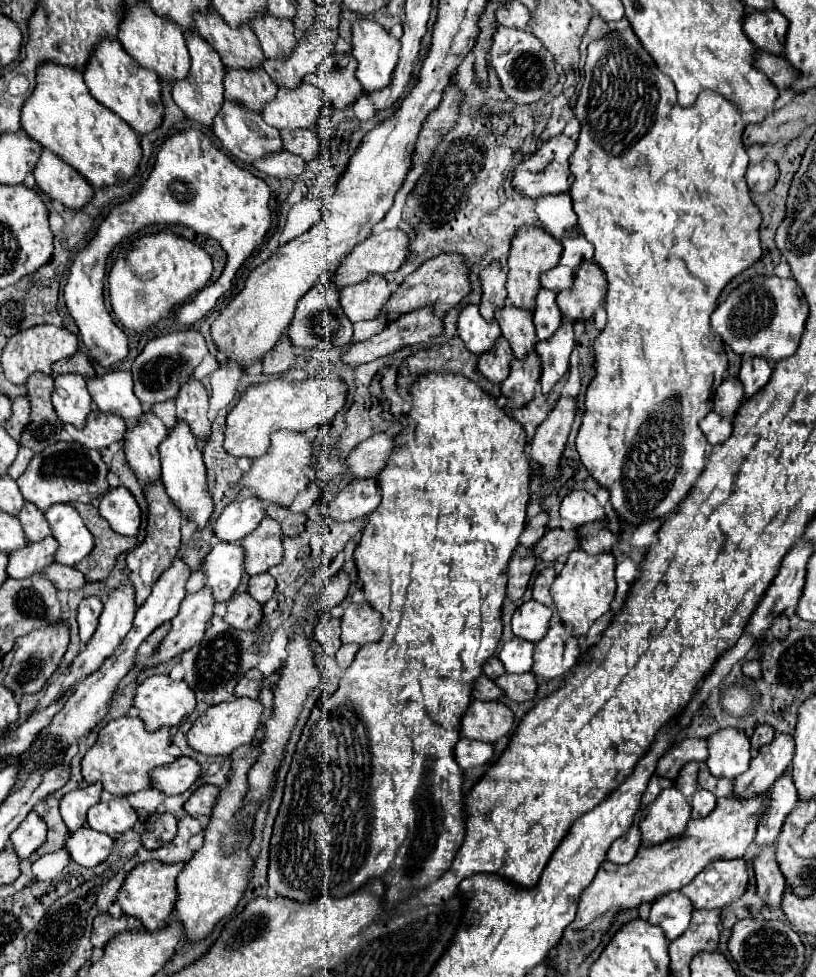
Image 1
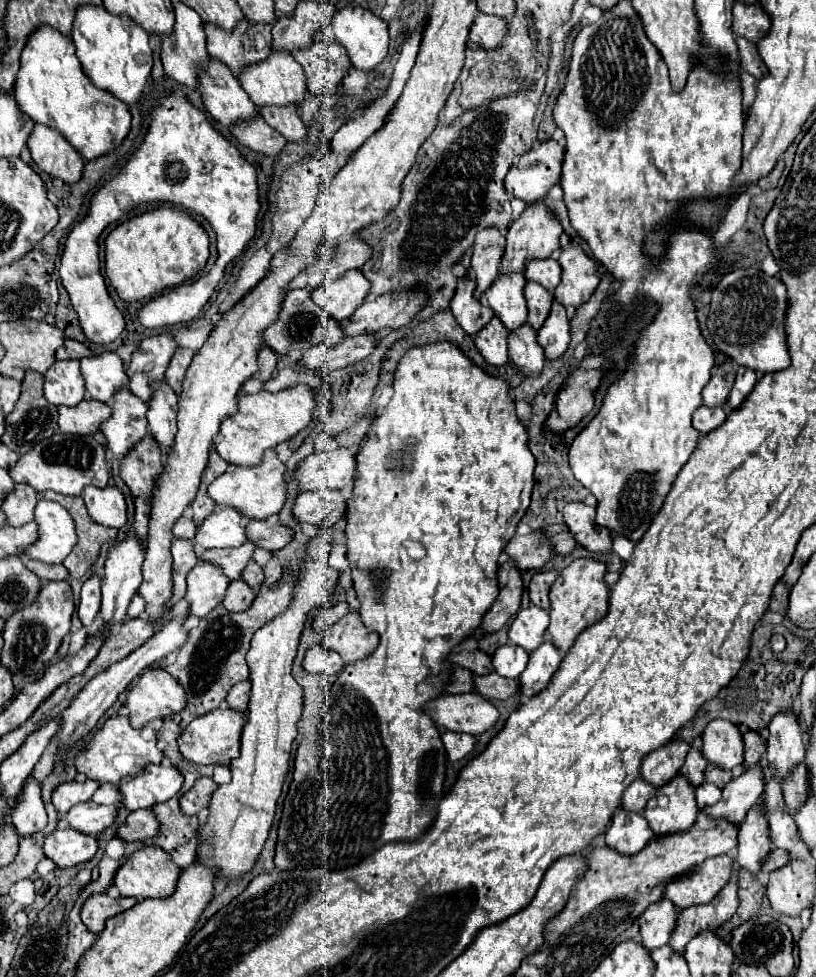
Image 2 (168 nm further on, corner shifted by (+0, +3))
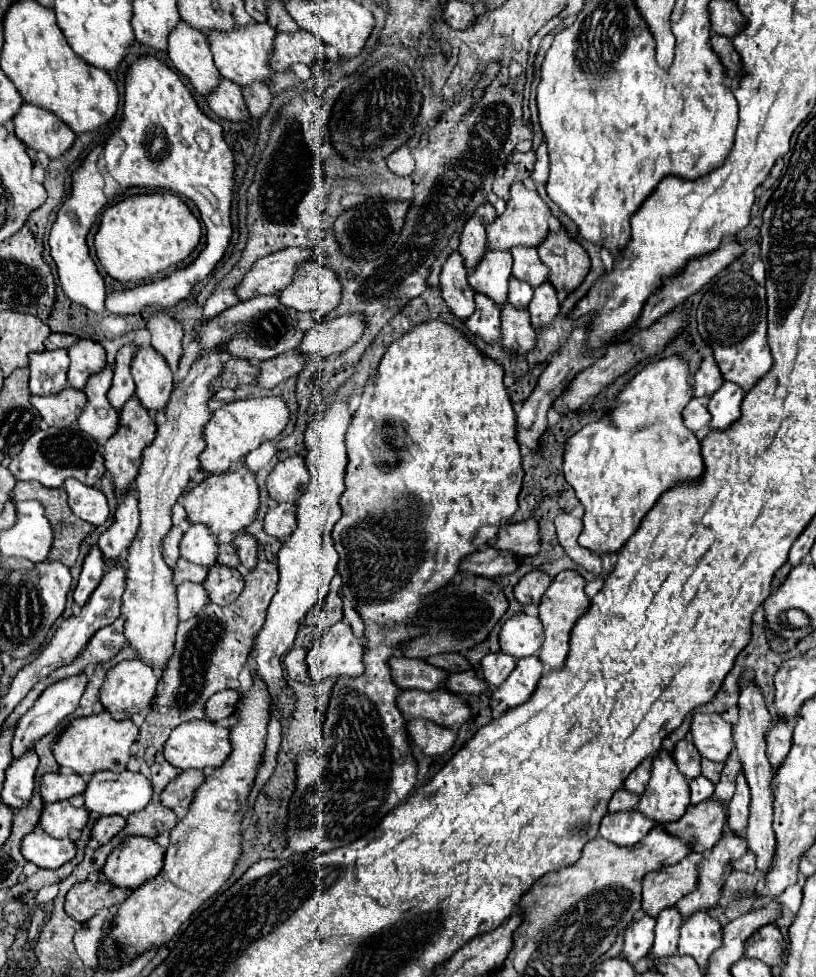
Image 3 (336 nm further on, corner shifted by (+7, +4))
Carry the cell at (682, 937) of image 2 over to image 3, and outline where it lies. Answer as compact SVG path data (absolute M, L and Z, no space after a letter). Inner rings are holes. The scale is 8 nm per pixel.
M724 826L722 838L710 852L704 854L704 860L698 864L698 886L688 892L682 900L678 900L678 910L688 918L698 910L710 910L718 904L720 888L726 882L730 864L748 852L748 842L744 836Z

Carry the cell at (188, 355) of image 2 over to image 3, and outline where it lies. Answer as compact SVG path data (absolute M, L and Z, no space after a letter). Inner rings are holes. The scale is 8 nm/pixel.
M152 312L146 318L146 328L152 334L152 346L164 356L172 372L178 370L182 356L182 326L166 312Z

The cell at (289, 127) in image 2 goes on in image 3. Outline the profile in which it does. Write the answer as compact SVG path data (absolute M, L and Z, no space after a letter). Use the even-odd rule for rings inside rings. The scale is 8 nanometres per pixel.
M254 82L254 84L246 86L246 88L242 88L242 94L244 94L244 102L248 106L248 112L254 118L260 118L268 110L268 106L272 102L272 94L270 94L268 86L262 84L262 82Z

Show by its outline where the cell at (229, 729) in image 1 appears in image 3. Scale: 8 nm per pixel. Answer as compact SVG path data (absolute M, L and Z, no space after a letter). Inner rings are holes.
M192 720L190 724L180 724L172 730L170 738L164 744L164 758L170 762L176 770L188 770L198 768L204 770L206 766L222 766L224 760L230 754L230 742L228 742L228 728L220 728L218 724L210 724L210 720Z

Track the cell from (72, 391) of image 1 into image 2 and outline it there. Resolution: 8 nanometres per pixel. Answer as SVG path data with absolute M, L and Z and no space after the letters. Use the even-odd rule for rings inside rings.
M55 361L45 373L43 389L45 399L53 405L79 405L85 395L85 381L79 371L79 361Z

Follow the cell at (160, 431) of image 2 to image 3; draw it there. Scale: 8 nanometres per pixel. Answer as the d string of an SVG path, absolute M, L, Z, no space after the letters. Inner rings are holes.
M140 344L134 352L132 376L136 382L136 394L148 410L160 410L166 406L174 374L166 360L150 344Z

